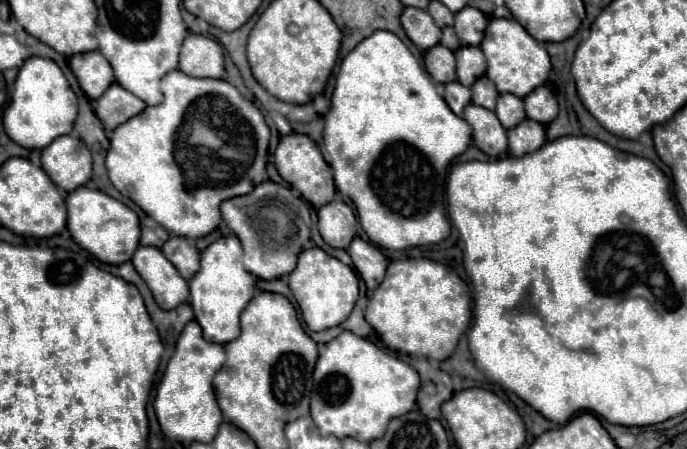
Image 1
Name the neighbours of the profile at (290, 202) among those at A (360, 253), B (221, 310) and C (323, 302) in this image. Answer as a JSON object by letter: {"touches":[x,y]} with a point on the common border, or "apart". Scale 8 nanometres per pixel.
{"A":"apart","B":{"touches":[242,254]},"C":{"touches":[296,262]}}

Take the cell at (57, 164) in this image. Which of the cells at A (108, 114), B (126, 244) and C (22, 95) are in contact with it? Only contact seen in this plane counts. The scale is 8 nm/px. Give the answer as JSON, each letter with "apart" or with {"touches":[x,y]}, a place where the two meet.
{"A":"apart","B":{"touches":[75,189]},"C":{"touches":[54,139]}}

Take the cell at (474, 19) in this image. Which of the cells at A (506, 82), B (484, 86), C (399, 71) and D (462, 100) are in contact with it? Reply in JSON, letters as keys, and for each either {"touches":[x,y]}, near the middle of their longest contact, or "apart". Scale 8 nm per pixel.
{"A":{"touches":[483,32]},"B":"apart","C":"apart","D":"apart"}

